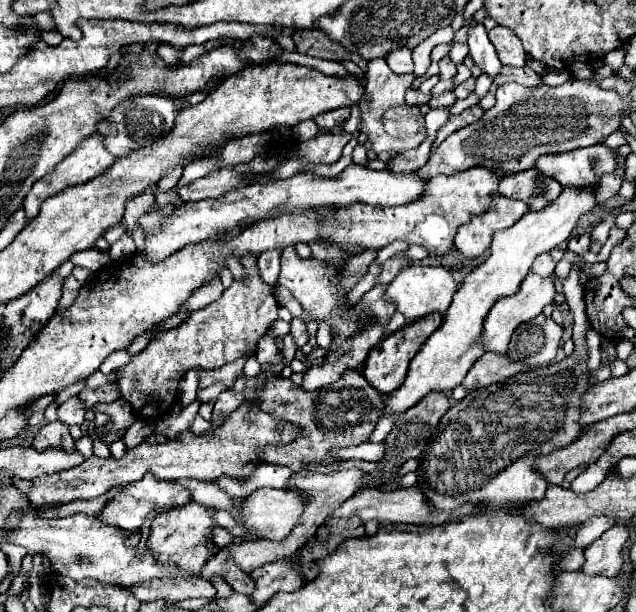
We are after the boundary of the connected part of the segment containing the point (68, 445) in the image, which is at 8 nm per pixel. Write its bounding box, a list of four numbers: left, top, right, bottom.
[34,422,76,454]

